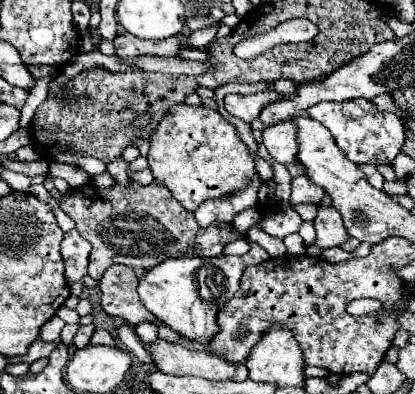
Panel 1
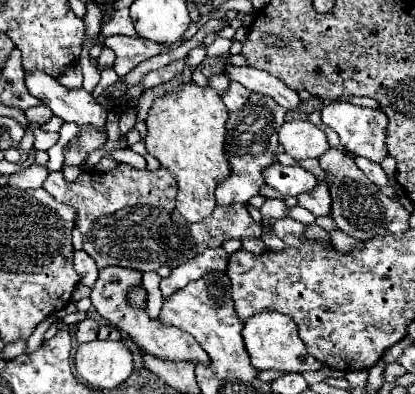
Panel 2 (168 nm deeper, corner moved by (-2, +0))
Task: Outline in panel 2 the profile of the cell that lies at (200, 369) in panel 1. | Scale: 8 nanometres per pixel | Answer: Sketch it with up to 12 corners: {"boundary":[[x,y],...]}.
{"boundary":[[108,266],[90,294],[100,316],[150,356],[210,364],[186,332],[126,304],[142,282]]}

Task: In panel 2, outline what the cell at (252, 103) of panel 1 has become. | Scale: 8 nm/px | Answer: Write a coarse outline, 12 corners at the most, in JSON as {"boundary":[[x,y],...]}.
{"boundary":[[230,82],[222,94],[228,112],[240,110],[250,90]]}

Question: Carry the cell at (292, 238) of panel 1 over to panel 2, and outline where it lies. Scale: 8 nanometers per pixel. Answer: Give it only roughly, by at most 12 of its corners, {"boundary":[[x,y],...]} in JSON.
{"boundary":[[292,218],[274,222],[278,238],[286,234],[300,238],[306,226]]}

